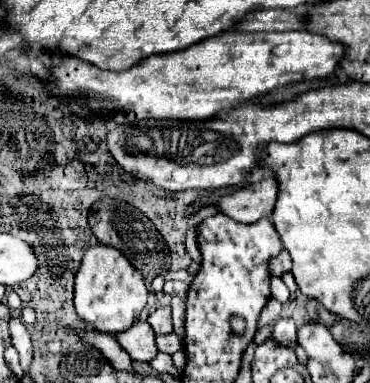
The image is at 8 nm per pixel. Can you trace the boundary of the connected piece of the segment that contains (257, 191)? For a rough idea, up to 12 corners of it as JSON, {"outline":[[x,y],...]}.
{"outline":[[275,177],[219,197],[213,205],[239,221],[269,217],[277,199]]}

